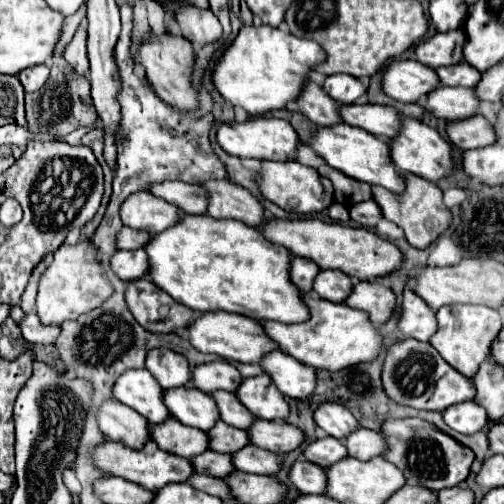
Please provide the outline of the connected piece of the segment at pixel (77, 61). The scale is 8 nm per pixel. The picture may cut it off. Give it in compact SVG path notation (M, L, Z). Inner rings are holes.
M84 28L76 30L72 42L64 50L64 58L70 66L74 66L74 70L78 70L80 74L86 74L88 56L86 56L86 30Z

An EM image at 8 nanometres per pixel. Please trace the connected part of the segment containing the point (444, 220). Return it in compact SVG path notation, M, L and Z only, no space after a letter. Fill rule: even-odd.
M402 174L402 176L406 182L406 188L402 194L394 194L382 186L372 186L372 198L382 208L382 216L386 220L398 224L404 230L406 240L414 248L426 248L448 228L452 214L444 206L442 190L434 182L428 182L416 174Z

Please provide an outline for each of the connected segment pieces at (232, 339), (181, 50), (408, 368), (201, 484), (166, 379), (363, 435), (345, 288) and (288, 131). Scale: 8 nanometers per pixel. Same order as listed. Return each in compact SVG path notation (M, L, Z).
M224 310L202 312L196 320L188 324L186 336L188 336L188 342L200 352L212 352L226 360L236 360L236 362L246 362L246 364L258 364L266 352L272 352L278 348L266 336L258 320L252 320L242 314L230 314Z
M150 32L148 38L138 46L134 54L134 64L146 70L146 78L154 92L170 106L180 110L196 108L196 90L190 84L190 66L194 62L194 48L192 44L178 34L154 34Z
M414 338L400 340L388 348L382 366L382 388L392 402L416 410L442 412L450 404L474 398L474 384L458 370L454 370L448 362L444 362L428 342L418 342Z
M192 474L186 482L188 482L192 488L202 490L202 492L212 494L212 496L218 496L218 498L222 498L222 500L228 500L228 498L230 498L230 496L226 496L226 484L222 484L222 478L204 476L204 474Z
M168 348L150 350L146 356L146 368L164 390L184 386L190 380L188 360Z
M362 426L356 428L350 436L346 436L344 446L348 448L348 456L358 460L370 460L372 456L380 456L384 448L380 432L374 432Z
M320 270L314 278L312 290L330 302L342 302L350 294L352 282L350 278L340 270Z
M252 116L246 122L226 122L216 130L216 142L222 150L240 158L256 158L256 160L288 160L298 144L298 134L294 128L274 116Z

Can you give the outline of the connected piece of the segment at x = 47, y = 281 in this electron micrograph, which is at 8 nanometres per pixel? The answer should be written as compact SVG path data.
M90 240L76 244L76 246L60 246L54 252L52 264L44 270L38 282L36 312L42 324L58 326L64 320L76 320L78 316L102 306L104 300L110 298L112 288L108 280L102 276L96 256L98 256L96 248L90 244Z

